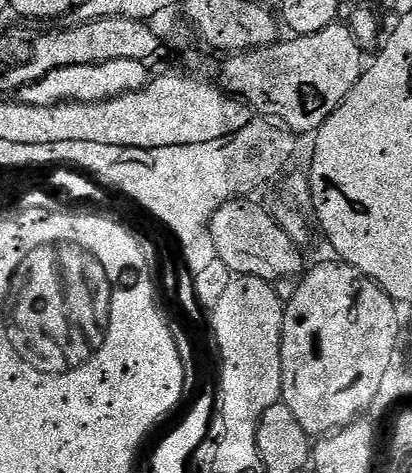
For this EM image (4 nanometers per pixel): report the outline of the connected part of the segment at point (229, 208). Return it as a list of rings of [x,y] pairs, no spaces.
[[[234,199],[224,203],[214,213],[210,230],[217,260],[225,263],[233,276],[258,277],[271,284],[279,279],[299,276],[305,270],[301,248],[283,232],[264,207],[255,207],[248,202],[252,201]]]

